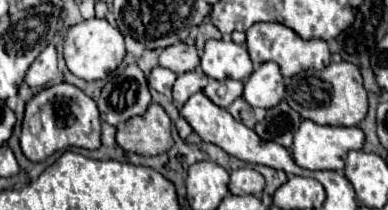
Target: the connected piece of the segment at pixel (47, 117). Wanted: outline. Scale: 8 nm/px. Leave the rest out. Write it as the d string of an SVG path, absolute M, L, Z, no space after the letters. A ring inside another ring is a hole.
M59 83L39 91L25 109L21 127L21 149L27 159L43 161L65 147L99 149L101 147L101 119L97 105L81 89L69 83Z

